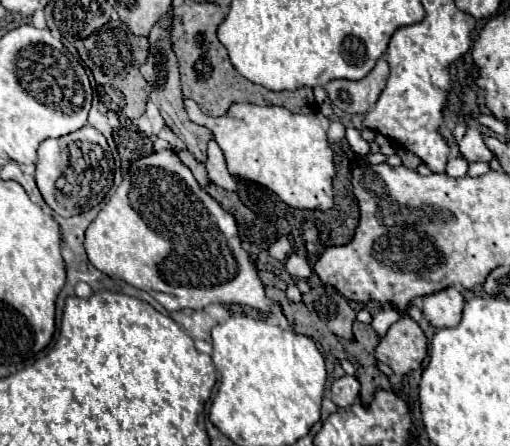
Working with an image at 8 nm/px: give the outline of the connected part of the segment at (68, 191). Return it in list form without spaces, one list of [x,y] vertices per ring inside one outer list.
[[[85,126],[61,138],[47,138],[41,142],[37,154],[37,188],[45,202],[63,218],[91,210],[113,186],[115,160],[105,136],[93,126]]]

